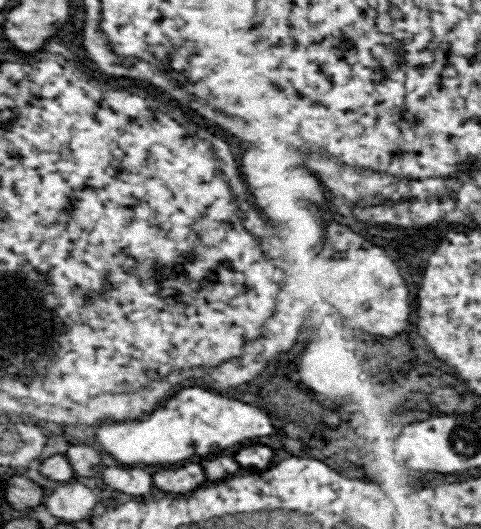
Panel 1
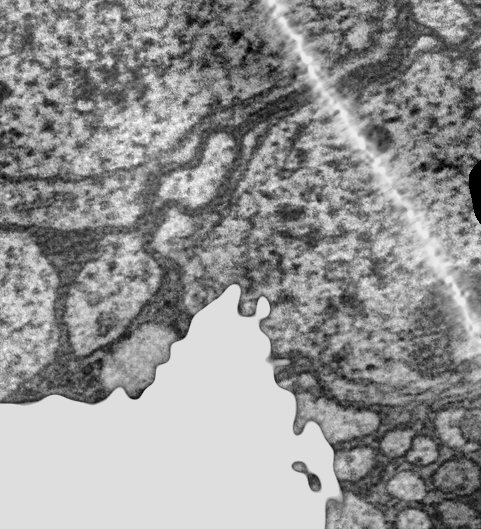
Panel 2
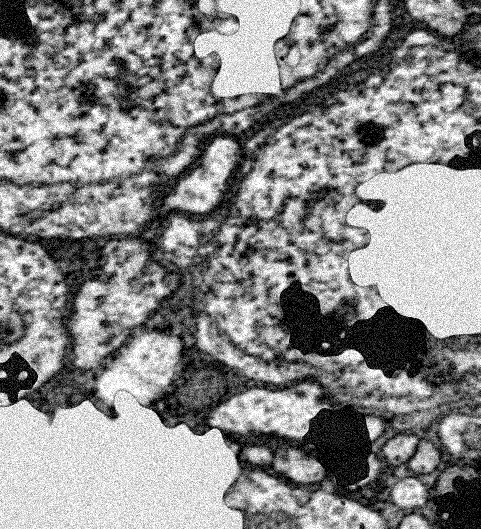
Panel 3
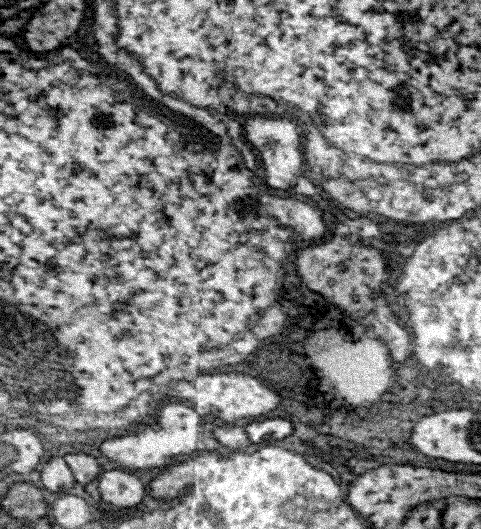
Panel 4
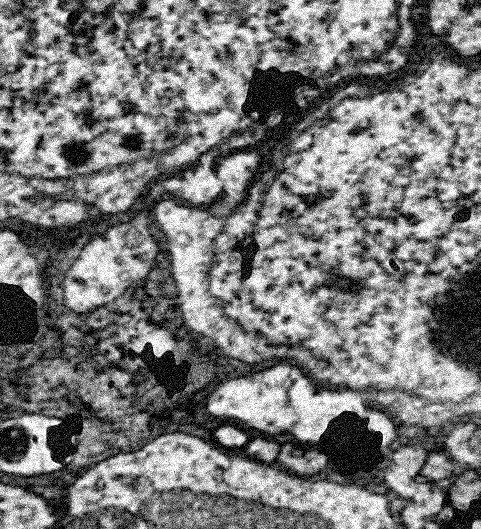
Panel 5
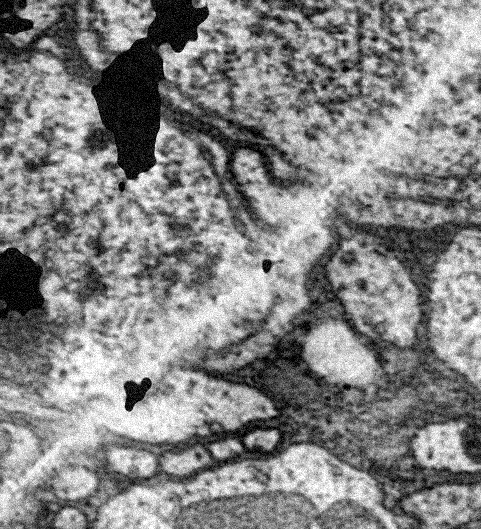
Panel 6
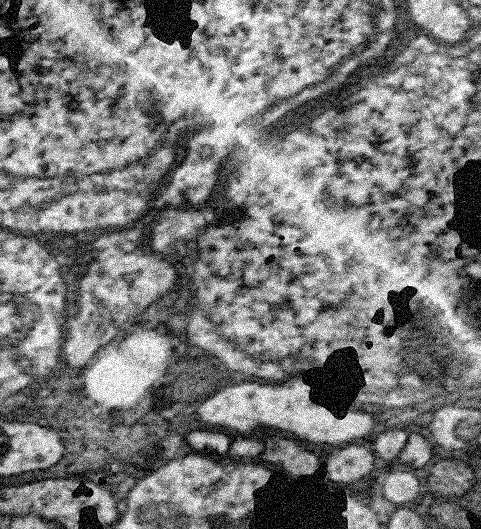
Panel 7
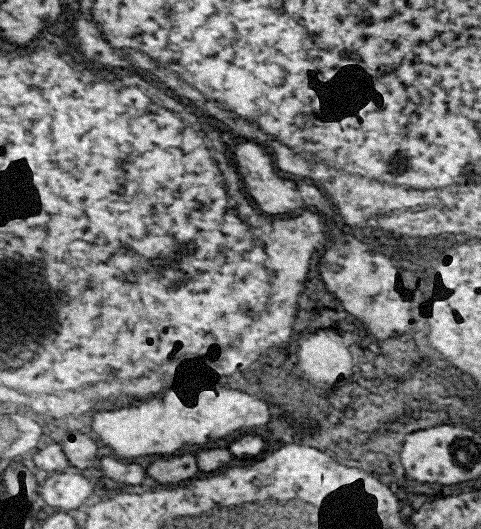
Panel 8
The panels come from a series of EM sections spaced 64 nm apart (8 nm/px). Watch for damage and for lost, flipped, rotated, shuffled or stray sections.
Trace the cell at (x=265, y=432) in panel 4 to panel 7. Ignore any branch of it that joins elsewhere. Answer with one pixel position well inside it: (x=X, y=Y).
(x=216, y=443)

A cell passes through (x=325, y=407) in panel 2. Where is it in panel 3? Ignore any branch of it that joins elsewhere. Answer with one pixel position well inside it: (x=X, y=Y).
(x=300, y=414)

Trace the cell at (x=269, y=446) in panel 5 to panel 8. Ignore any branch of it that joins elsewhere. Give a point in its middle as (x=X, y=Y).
(x=208, y=461)

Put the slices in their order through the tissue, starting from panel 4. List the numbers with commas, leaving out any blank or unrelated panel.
4, 7, 3, 2, 6, 1, 8, 5

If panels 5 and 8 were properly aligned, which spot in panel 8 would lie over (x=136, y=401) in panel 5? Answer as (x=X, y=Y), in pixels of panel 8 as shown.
(x=338, y=411)

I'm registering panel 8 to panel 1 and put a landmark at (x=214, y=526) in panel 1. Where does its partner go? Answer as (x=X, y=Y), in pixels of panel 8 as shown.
(x=210, y=516)

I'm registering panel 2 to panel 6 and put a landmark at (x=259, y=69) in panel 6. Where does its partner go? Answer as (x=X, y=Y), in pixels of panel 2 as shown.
(x=210, y=54)

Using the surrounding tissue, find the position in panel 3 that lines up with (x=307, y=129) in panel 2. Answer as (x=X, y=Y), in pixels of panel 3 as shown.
(x=310, y=136)

